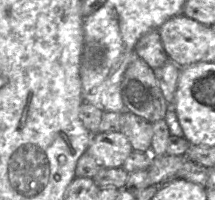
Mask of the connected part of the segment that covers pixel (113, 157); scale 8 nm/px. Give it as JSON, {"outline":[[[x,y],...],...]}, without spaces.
{"outline":[[[99,132],[93,134],[86,150],[101,167],[121,167],[133,151],[128,138],[122,132]]]}

